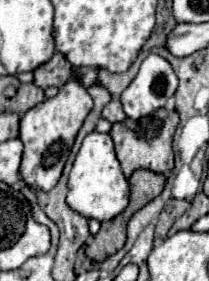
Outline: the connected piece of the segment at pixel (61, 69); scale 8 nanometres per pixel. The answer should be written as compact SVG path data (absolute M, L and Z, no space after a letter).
M54 53L50 61L46 61L44 65L40 65L34 71L34 85L46 89L50 85L62 87L68 79L72 77L72 65L68 63L68 59L62 53Z

